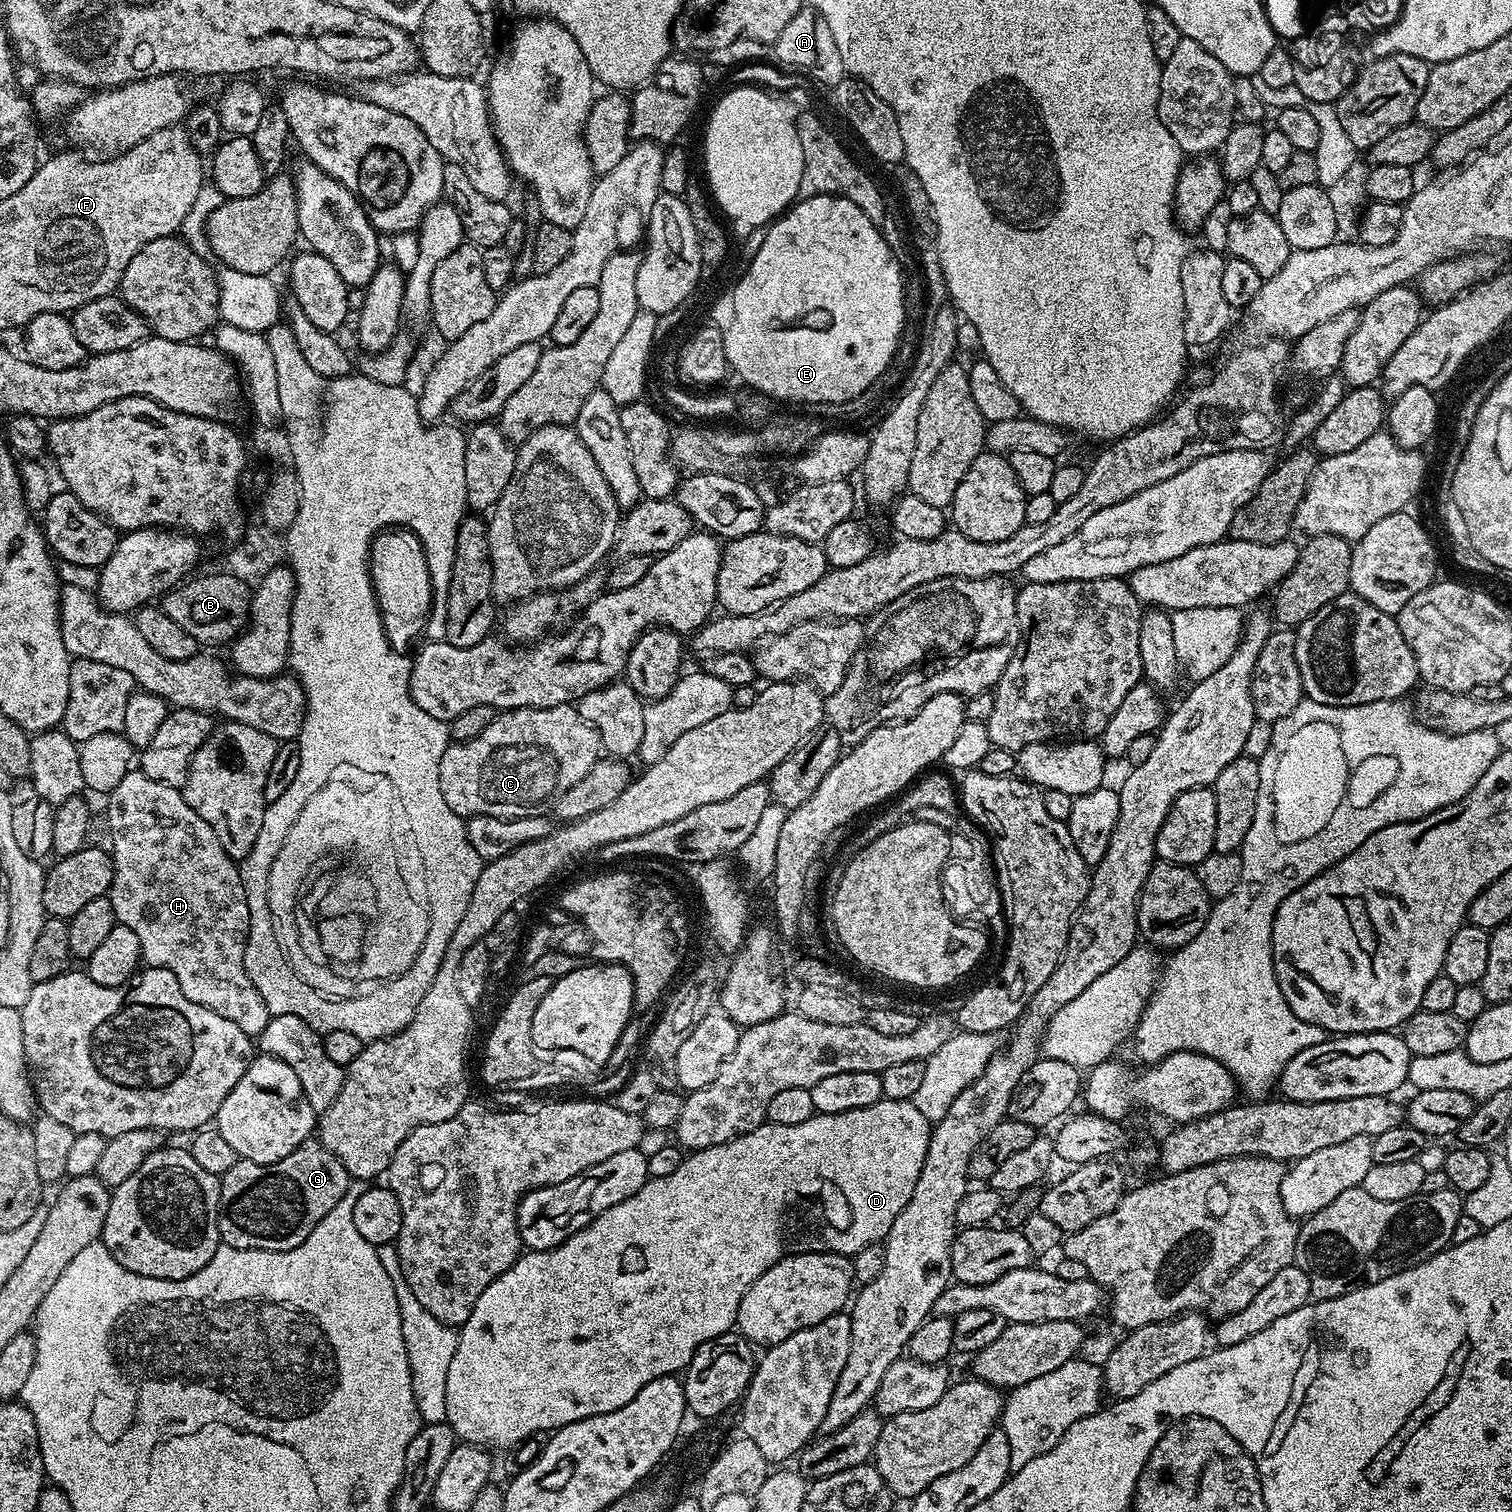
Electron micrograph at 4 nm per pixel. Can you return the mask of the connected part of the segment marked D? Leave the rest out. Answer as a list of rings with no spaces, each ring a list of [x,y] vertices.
[[[883,1099],[874,1102],[874,1106],[862,1106],[862,1110],[846,1110],[842,1114],[817,1114],[806,1118],[806,1122],[801,1122],[799,1126],[778,1126],[765,1122],[759,1124],[754,1130],[750,1130],[745,1136],[739,1136],[730,1142],[722,1142],[718,1146],[697,1148],[691,1154],[685,1155],[682,1166],[678,1166],[678,1170],[674,1170],[674,1174],[666,1174],[666,1178],[650,1178],[642,1186],[642,1190],[638,1190],[638,1194],[626,1198],[626,1202],[618,1202],[618,1206],[610,1206],[610,1210],[602,1210],[602,1214],[598,1214],[598,1218],[594,1218],[594,1222],[590,1222],[582,1230],[578,1230],[570,1238],[566,1238],[566,1242],[562,1242],[557,1248],[542,1250],[541,1252],[525,1251],[502,1275],[494,1278],[494,1282],[490,1282],[490,1286],[486,1286],[486,1290],[482,1290],[482,1298],[478,1298],[478,1302],[474,1302],[474,1310],[470,1314],[470,1318],[465,1324],[459,1325],[458,1350],[454,1350],[454,1358],[450,1362],[450,1374],[446,1378],[446,1422],[452,1427],[452,1433],[456,1435],[457,1441],[475,1444],[477,1448],[485,1450],[512,1448],[515,1444],[522,1443],[527,1436],[534,1435],[535,1432],[548,1434],[555,1429],[565,1428],[567,1424],[573,1424],[591,1416],[610,1414],[614,1410],[626,1406],[626,1402],[630,1402],[630,1398],[634,1398],[638,1394],[638,1390],[642,1390],[642,1386],[654,1382],[654,1378],[683,1373],[702,1342],[718,1338],[723,1332],[733,1331],[738,1306],[742,1306],[742,1298],[746,1294],[746,1290],[750,1290],[754,1281],[762,1274],[766,1274],[766,1270],[770,1270],[770,1266],[774,1266],[774,1262],[803,1252],[833,1252],[839,1256],[851,1258],[856,1255],[858,1250],[862,1250],[862,1246],[881,1243],[887,1237],[890,1226],[894,1226],[894,1218],[898,1218],[898,1214],[902,1214],[902,1206],[906,1206],[906,1202],[910,1202],[910,1194],[914,1194],[914,1185],[918,1182],[918,1174],[922,1174],[922,1162],[926,1162],[926,1150],[930,1146],[932,1129],[933,1125],[926,1118],[926,1114],[920,1113],[918,1106],[914,1106],[911,1100]]]

